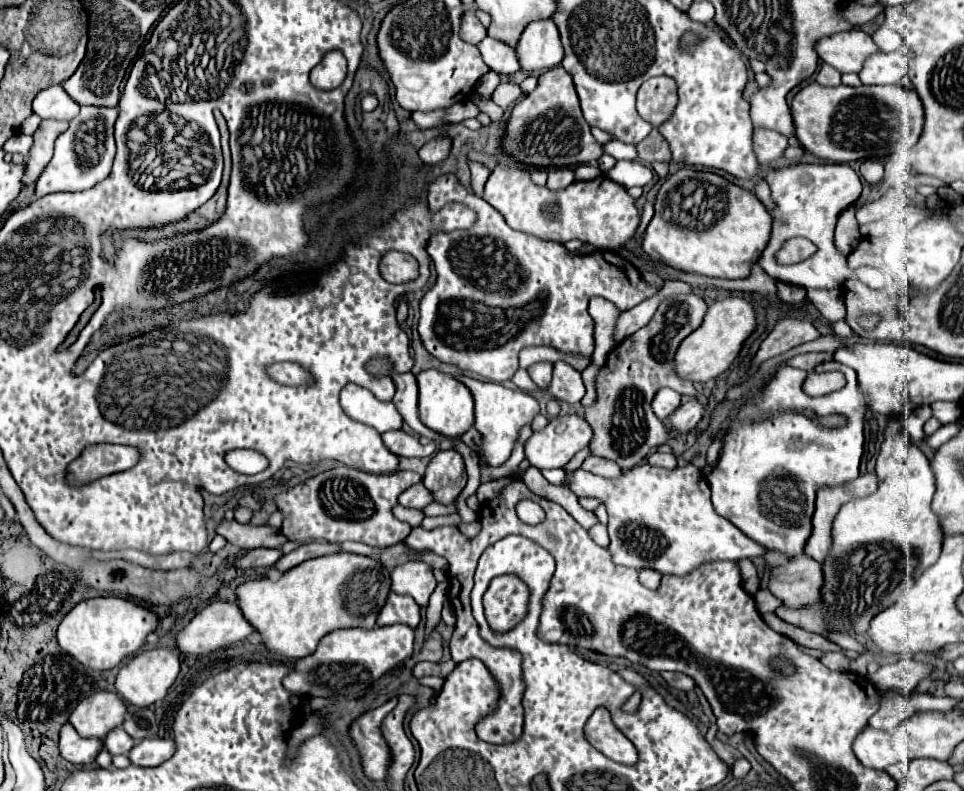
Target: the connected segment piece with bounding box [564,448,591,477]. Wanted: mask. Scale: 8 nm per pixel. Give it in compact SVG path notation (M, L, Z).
M585 448L579 451L572 458L572 460L564 467L567 477L569 477L573 471L579 469L586 457L588 457L589 455L591 455L589 448Z

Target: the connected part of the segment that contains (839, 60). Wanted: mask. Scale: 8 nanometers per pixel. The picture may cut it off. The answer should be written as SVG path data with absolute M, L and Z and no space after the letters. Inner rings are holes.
M852 29L818 39L814 43L814 51L824 63L832 65L840 73L858 73L864 59L876 53L878 47L868 33L862 29Z

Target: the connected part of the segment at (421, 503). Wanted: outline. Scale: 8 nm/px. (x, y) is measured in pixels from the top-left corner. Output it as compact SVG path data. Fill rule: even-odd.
M416 483L412 485L406 493L400 495L400 505L404 507L414 507L414 509L424 509L426 505L430 505L434 501L432 493L424 487L424 483Z

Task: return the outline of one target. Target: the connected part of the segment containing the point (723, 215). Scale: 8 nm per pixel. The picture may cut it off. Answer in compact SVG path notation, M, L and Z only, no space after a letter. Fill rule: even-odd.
M678 169L678 173L662 183L654 209L656 213L644 233L642 251L654 263L664 263L678 271L744 279L770 239L772 217L762 201L754 193L710 171Z

